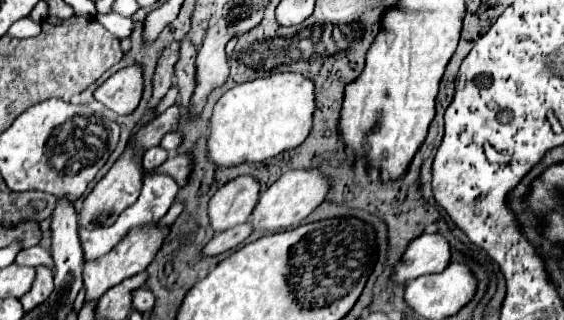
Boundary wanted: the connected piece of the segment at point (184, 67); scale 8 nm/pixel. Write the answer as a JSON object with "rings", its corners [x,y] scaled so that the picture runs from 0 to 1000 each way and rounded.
{"rings":[[[324,122],[321,128],[321,178],[317,178],[314,216],[310,216],[310,266],[321,284],[317,316],[321,316],[324,341],[335,334],[342,278],[349,272],[349,259],[346,259],[346,184],[349,184],[349,147],[335,122]]]}

